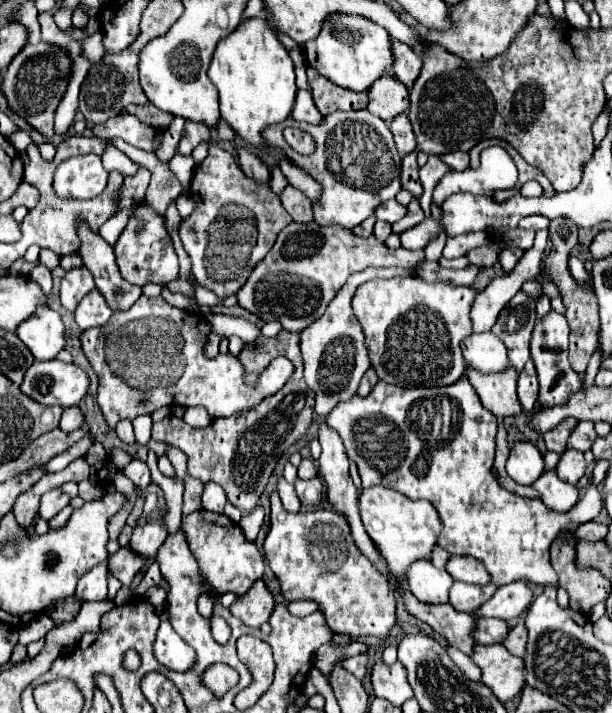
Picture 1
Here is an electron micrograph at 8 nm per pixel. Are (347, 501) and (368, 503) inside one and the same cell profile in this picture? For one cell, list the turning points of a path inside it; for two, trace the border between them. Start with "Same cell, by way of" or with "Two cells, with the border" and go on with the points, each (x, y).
Two cells, with the border (359, 496), (360, 518), (365, 526), (367, 535), (375, 544), (375, 547), (378, 547), (379, 553), (381, 553), (385, 560), (388, 576)

